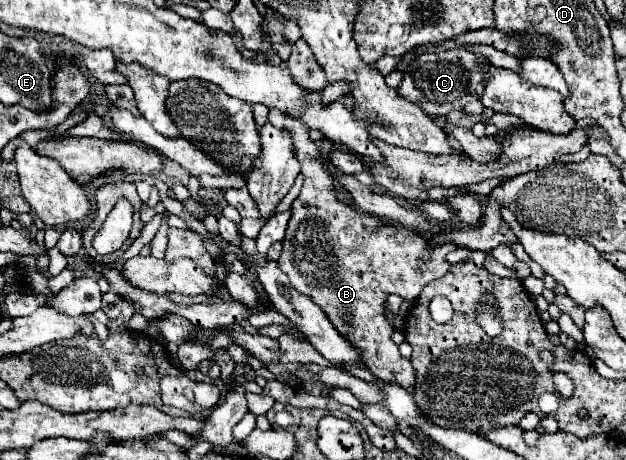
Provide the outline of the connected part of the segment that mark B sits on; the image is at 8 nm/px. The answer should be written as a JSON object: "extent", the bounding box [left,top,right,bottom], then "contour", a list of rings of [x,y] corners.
{"extent":[270,111,450,395],"contour":[[[270,111],[270,123],[278,127],[286,127],[292,133],[292,149],[296,159],[302,165],[302,177],[304,185],[298,195],[298,199],[292,203],[292,217],[286,227],[286,235],[282,239],[282,255],[278,259],[280,269],[290,277],[290,283],[294,289],[300,293],[308,295],[322,307],[322,311],[328,315],[332,321],[334,329],[352,345],[360,351],[362,361],[368,365],[368,369],[380,377],[382,381],[396,383],[404,387],[410,395],[414,393],[414,383],[416,383],[416,371],[410,363],[410,359],[404,359],[398,351],[398,345],[392,341],[394,327],[386,321],[384,317],[384,299],[390,293],[396,293],[400,297],[408,297],[410,301],[416,301],[422,287],[428,285],[434,279],[440,279],[444,273],[448,273],[450,263],[446,263],[446,253],[448,247],[434,247],[428,249],[428,237],[420,235],[414,229],[408,229],[404,225],[390,225],[382,223],[376,215],[368,215],[360,209],[350,209],[344,207],[342,203],[336,203],[336,197],[332,195],[334,191],[334,177],[322,163],[322,155],[318,147],[310,141],[308,137],[308,125],[302,123],[300,119],[284,117],[280,111]]]}

